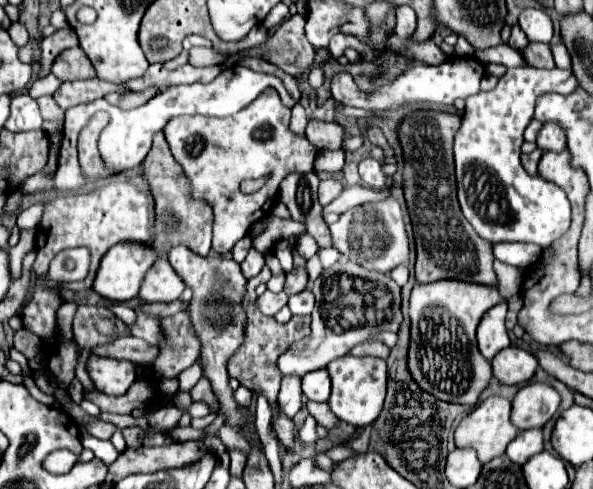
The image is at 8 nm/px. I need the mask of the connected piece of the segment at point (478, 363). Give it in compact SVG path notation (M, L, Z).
M458 280L416 284L410 296L410 344L408 372L428 394L448 404L474 406L480 392L490 384L492 372L476 346L476 326L482 316L502 302L496 288Z

